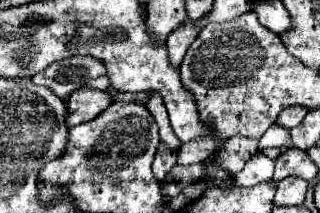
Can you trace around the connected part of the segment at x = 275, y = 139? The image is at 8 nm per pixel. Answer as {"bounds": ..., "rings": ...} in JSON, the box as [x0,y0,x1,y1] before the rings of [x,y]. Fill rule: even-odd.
{"bounds":[263,124,291,148],"rings":[[[271,124],[263,136],[263,148],[267,146],[291,148],[291,132],[279,124]]]}

